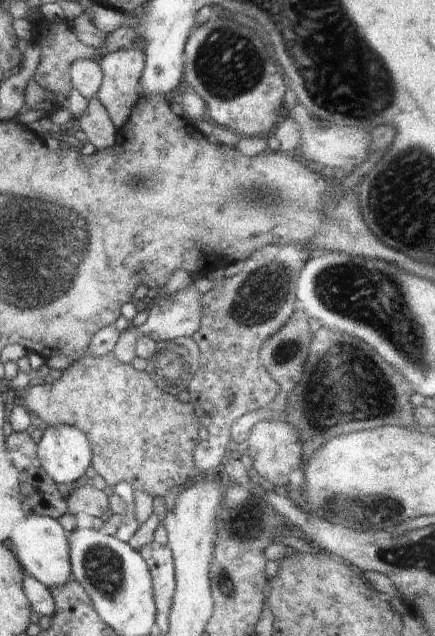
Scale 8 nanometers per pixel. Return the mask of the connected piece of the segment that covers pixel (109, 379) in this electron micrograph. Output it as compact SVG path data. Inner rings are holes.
M113 351L109 352L109 354L105 354L105 356L85 355L83 358L77 359L73 362L73 364L71 364L67 369L62 370L62 372L63 374L61 374L61 378L57 378L57 380L53 380L51 383L40 381L35 382L29 387L26 395L19 399L19 402L27 407L27 410L43 427L69 424L69 426L75 426L75 428L84 432L85 436L87 436L87 440L89 440L93 454L92 466L95 469L96 474L99 474L101 478L105 479L106 486L111 488L116 484L119 484L119 482L129 482L134 491L141 490L141 492L145 492L145 494L149 494L149 496L152 496L153 498L157 496L163 498L171 488L177 486L182 489L197 478L205 476L198 474L199 470L197 470L197 464L195 464L195 460L193 460L193 450L197 448L197 445L201 441L199 437L199 428L201 424L199 416L197 416L192 403L182 403L181 400L179 400L178 395L173 396L168 392L161 391L156 382L151 378L151 376L149 376L149 374L147 374L147 371L136 370L130 363L124 363L117 360Z

